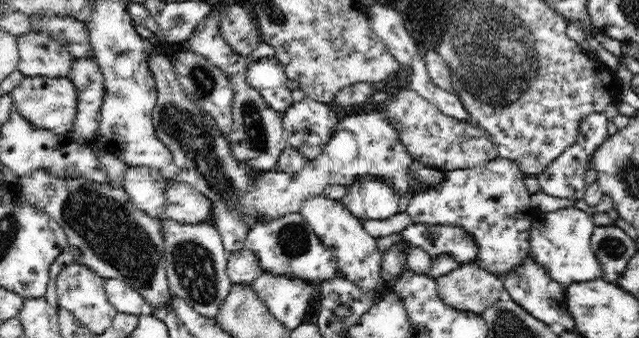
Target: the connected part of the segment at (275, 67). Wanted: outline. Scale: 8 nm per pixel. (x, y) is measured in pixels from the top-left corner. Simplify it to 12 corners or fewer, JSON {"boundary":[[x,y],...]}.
{"boundary":[[275,56],[248,65],[247,83],[282,115],[294,102]]}

